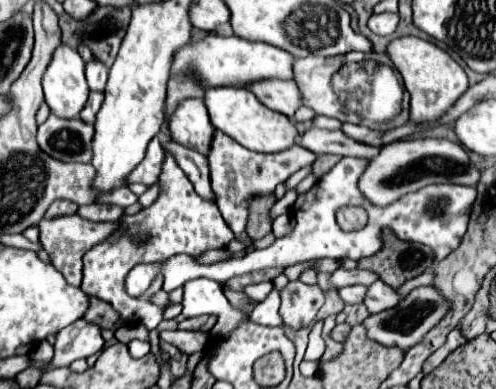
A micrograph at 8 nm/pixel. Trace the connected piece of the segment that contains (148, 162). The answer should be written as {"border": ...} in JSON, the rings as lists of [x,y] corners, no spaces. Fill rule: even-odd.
{"border":[[[152,138],[144,160],[134,168],[134,172],[130,172],[130,176],[126,176],[126,184],[134,184],[134,182],[142,182],[146,186],[156,184],[162,160],[164,160],[164,148],[158,138]]]}

